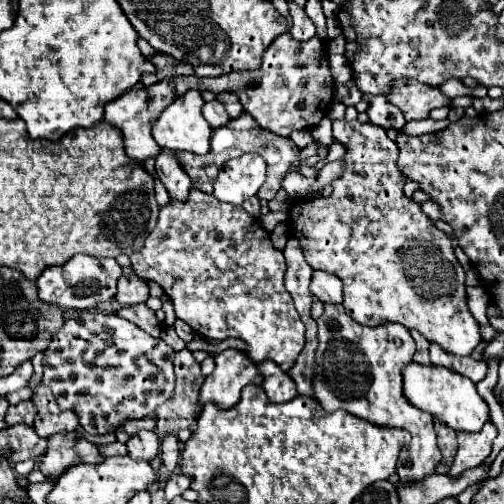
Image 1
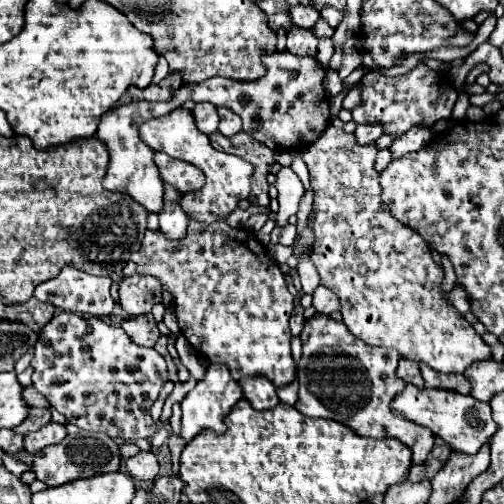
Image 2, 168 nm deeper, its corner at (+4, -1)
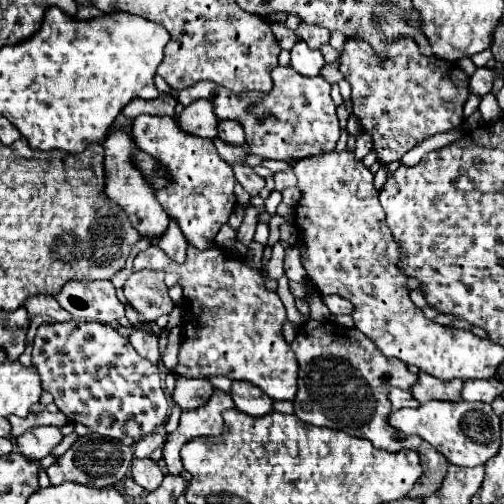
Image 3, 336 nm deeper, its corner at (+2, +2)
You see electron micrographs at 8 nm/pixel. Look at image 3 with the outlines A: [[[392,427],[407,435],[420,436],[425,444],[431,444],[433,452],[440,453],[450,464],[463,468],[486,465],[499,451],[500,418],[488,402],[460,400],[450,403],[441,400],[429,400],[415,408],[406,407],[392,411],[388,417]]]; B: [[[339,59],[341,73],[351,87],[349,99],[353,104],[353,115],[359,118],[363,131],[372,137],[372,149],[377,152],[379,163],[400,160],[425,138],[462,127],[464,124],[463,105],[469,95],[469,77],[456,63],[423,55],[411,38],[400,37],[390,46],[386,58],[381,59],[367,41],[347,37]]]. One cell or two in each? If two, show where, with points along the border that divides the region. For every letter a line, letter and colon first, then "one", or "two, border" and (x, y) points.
A: one
B: one

